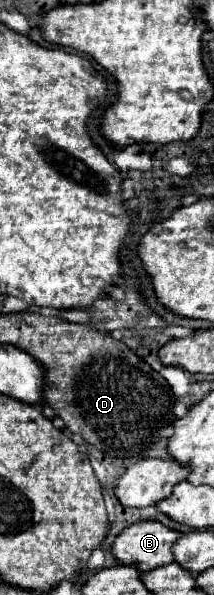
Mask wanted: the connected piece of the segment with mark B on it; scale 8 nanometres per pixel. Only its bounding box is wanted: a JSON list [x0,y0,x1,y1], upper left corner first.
[113,521,183,571]

